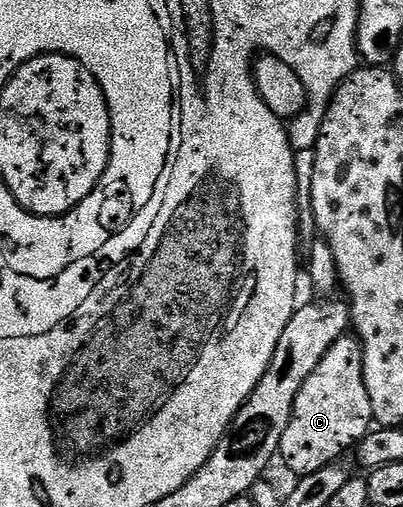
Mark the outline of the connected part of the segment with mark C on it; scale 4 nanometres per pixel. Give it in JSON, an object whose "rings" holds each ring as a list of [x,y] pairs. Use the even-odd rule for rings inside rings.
{"rings":[[[345,336],[322,356],[322,364],[318,364],[318,368],[310,372],[310,380],[302,384],[302,392],[298,392],[298,400],[294,400],[290,424],[286,424],[286,436],[282,436],[279,457],[284,458],[289,472],[295,476],[318,472],[323,466],[333,465],[339,454],[348,449],[349,453],[373,426],[364,379],[364,349],[359,338]]]}

